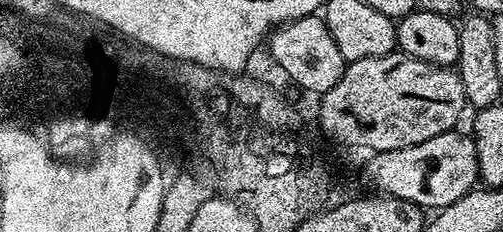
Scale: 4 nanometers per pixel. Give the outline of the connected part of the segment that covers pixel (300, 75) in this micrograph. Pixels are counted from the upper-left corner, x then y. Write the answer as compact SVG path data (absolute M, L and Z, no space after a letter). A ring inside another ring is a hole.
M320 16L300 17L278 25L267 38L267 50L275 57L276 62L287 71L289 81L301 89L310 89L314 95L325 93L341 78L343 62L331 31L327 31Z

